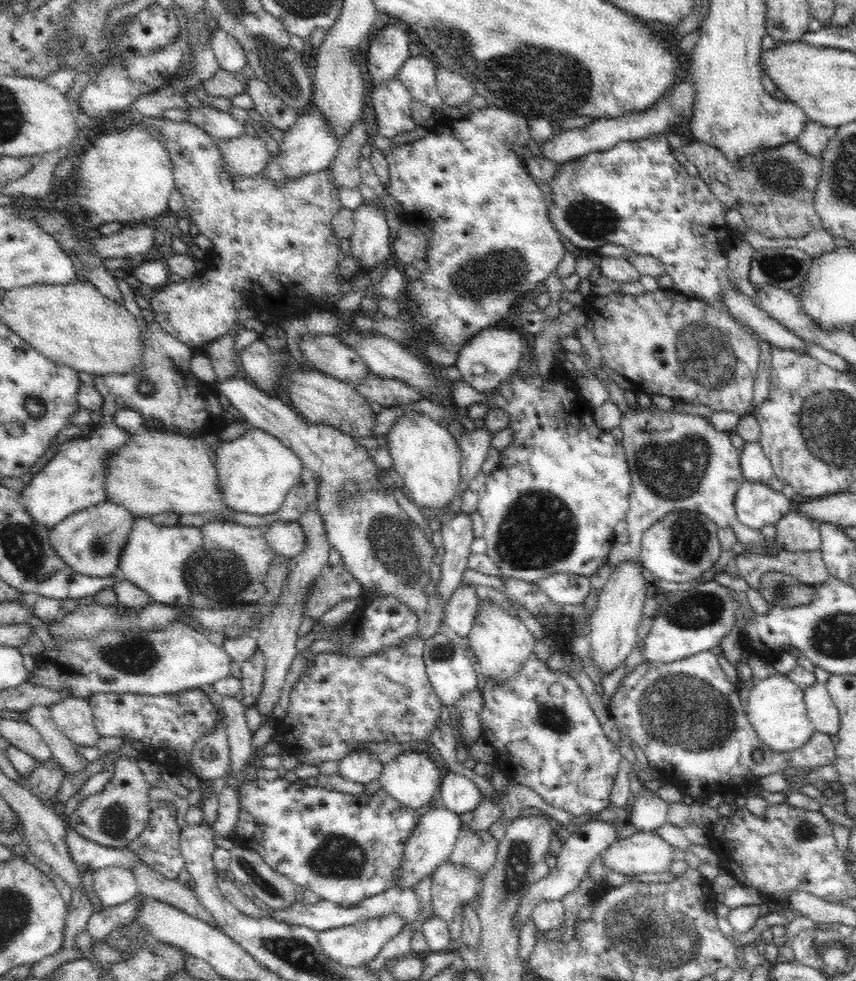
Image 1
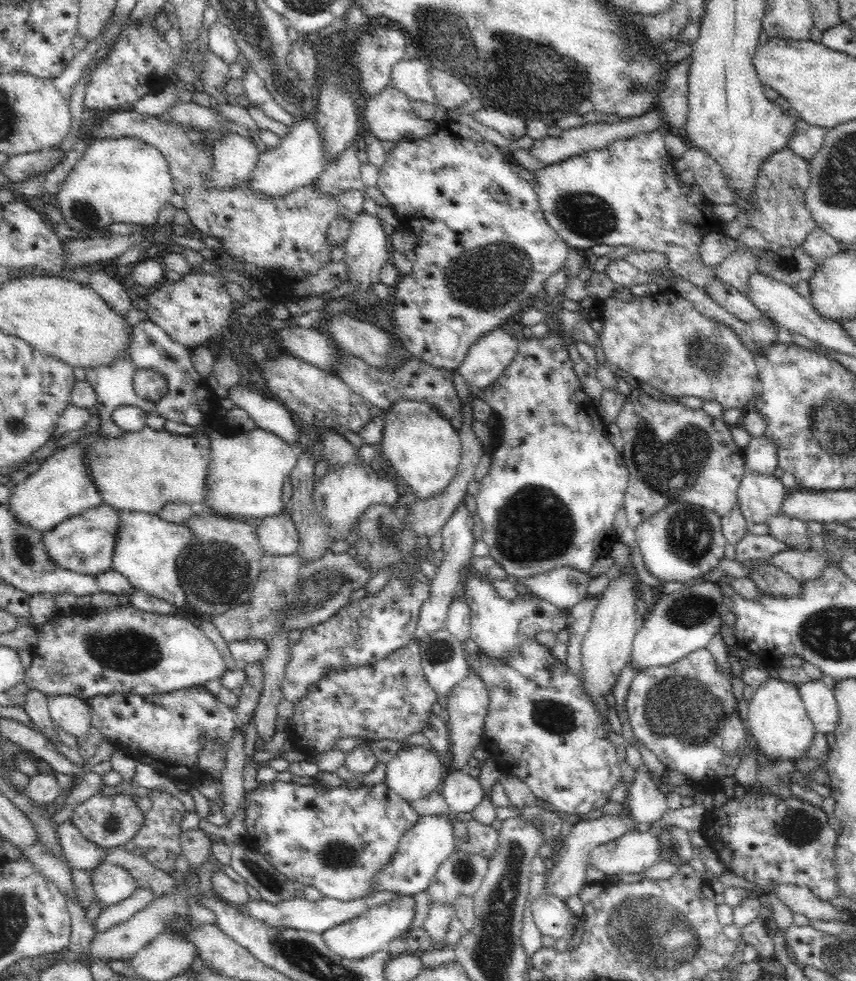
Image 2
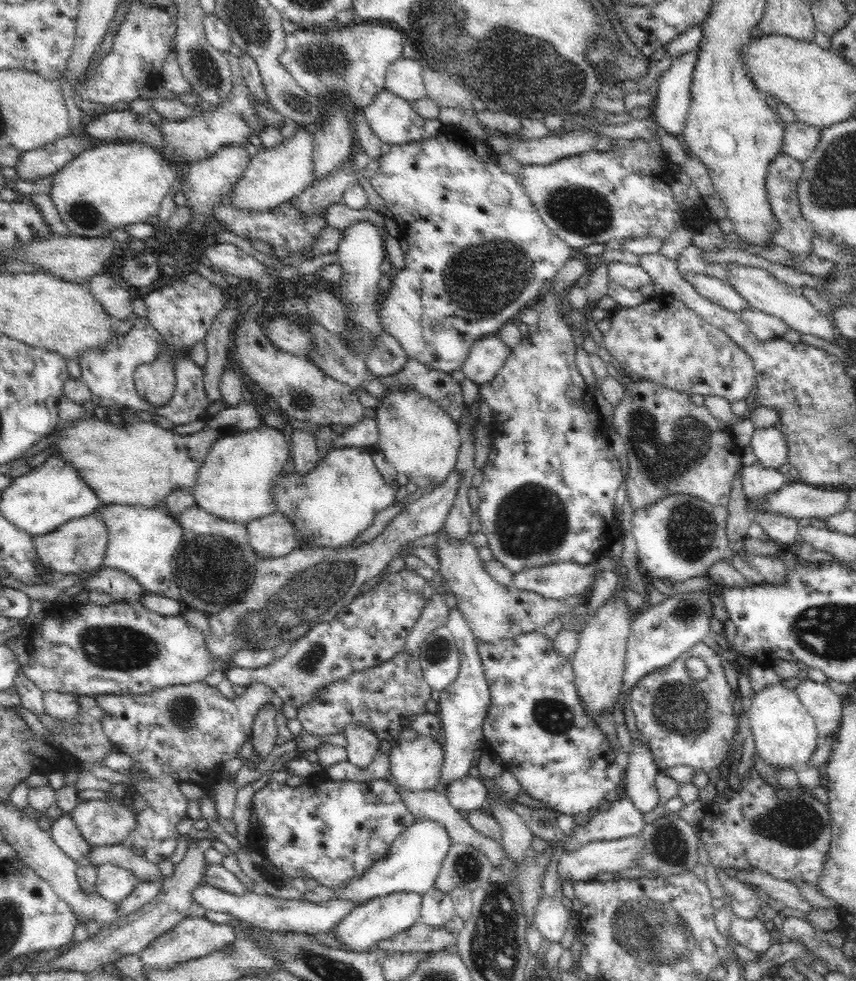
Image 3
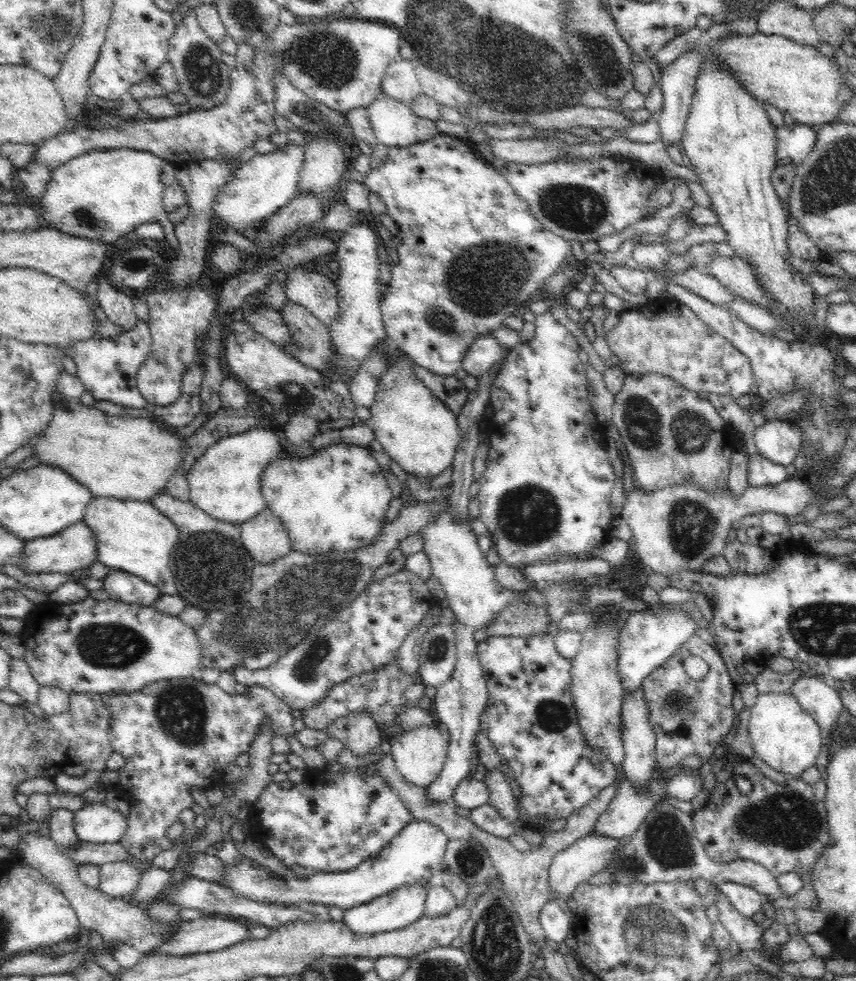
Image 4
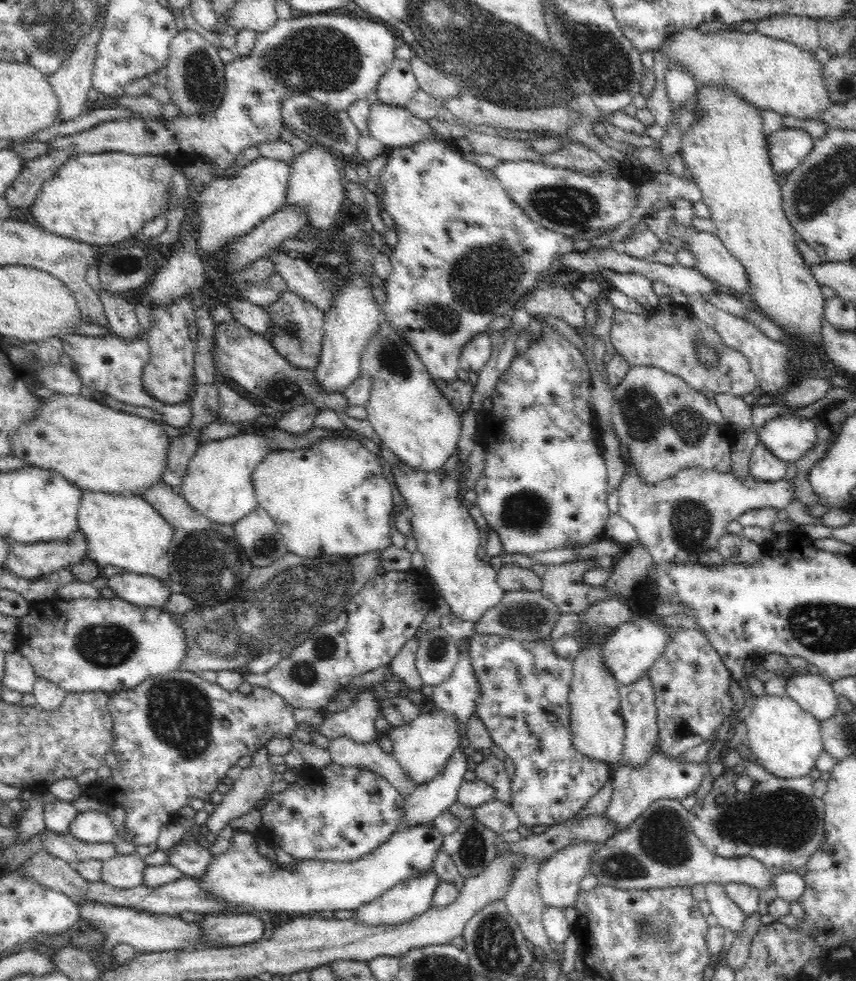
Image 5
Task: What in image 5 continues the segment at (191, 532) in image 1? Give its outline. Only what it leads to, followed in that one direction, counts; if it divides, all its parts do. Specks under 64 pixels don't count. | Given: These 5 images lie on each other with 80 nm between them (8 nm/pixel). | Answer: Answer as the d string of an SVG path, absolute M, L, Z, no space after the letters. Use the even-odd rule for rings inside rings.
M82 491L77 519L87 540L87 556L98 566L110 564L126 572L148 575L164 581L170 592L178 591L178 584L171 579L167 555L174 529L142 496Z

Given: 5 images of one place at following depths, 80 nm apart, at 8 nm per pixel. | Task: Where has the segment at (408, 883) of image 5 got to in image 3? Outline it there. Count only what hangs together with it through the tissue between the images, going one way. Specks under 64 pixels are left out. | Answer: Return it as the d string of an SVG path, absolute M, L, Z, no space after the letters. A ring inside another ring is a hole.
M416 892L392 893L364 902L346 915L332 930L336 948L352 953L372 951L380 941L391 939L411 928L421 918L421 898Z

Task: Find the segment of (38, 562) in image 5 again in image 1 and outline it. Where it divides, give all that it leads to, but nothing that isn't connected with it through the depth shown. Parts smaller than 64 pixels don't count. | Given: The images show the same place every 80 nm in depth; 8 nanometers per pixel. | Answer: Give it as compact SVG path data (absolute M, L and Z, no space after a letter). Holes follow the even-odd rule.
M106 500L62 519L51 528L51 543L58 556L72 570L84 576L110 578L119 575L119 556L136 516L127 508Z

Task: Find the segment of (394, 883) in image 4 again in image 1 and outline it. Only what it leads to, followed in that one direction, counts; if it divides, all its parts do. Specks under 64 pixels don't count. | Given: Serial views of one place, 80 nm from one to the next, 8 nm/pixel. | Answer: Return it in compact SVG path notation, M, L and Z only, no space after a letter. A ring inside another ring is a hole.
M433 807L423 811L418 824L405 842L401 879L397 882L397 886L400 888L415 887L424 876L432 874L439 864L445 863L461 836L461 826L462 821L459 815L444 807Z

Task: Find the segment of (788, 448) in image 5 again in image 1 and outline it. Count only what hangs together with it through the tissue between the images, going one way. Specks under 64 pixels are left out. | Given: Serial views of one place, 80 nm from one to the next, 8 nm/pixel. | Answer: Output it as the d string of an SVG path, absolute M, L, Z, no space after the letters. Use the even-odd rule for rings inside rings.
M759 442L745 444L739 454L744 481L768 483L774 477L772 463L768 461L768 457L764 457Z

